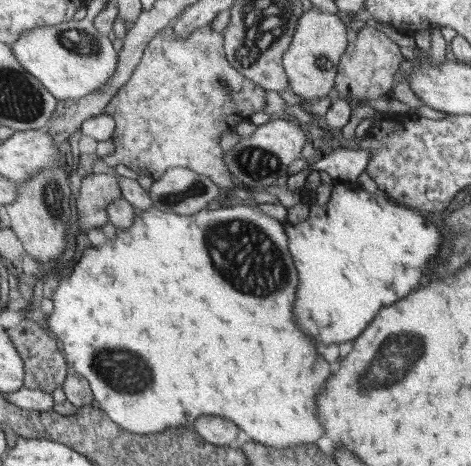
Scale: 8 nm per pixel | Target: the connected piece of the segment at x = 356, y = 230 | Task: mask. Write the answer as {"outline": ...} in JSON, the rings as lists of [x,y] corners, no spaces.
{"outline":[[[348,181],[343,184],[334,185],[332,195],[325,207],[320,207],[320,205],[317,204],[314,193],[307,191],[305,188],[302,188],[300,193],[300,203],[287,209],[288,217],[286,220],[282,221],[284,227],[288,227],[292,259],[296,259],[296,269],[300,271],[300,291],[296,291],[296,309],[294,309],[292,315],[296,315],[296,321],[298,321],[296,325],[300,325],[300,327],[303,328],[304,333],[313,337],[316,343],[339,344],[346,341],[352,341],[352,339],[354,340],[358,338],[359,335],[371,325],[370,321],[374,319],[374,315],[379,313],[382,307],[392,305],[394,301],[406,297],[406,295],[408,295],[408,293],[420,283],[420,279],[422,279],[422,276],[426,273],[430,261],[434,259],[434,256],[438,255],[440,244],[442,243],[442,235],[440,235],[440,230],[434,227],[432,222],[428,222],[428,220],[426,220],[426,218],[424,218],[419,212],[416,212],[416,210],[402,207],[402,205],[396,205],[396,203],[392,203],[380,195],[371,195],[364,191],[356,181],[354,183]]]}

